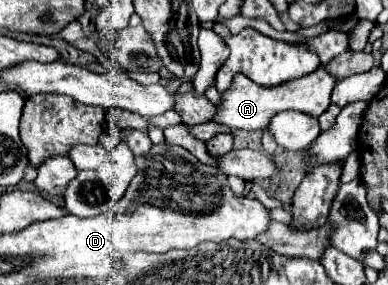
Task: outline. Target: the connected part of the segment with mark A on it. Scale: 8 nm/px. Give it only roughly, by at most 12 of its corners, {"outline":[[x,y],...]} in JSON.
{"outline":[[323,66],[263,90],[243,74],[215,120],[265,130],[283,110],[321,116],[337,84]]}

